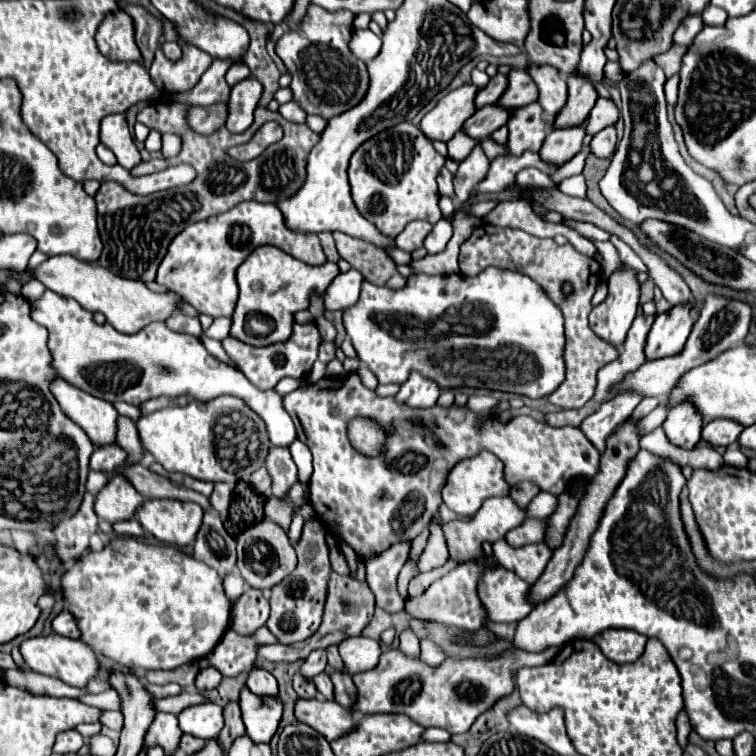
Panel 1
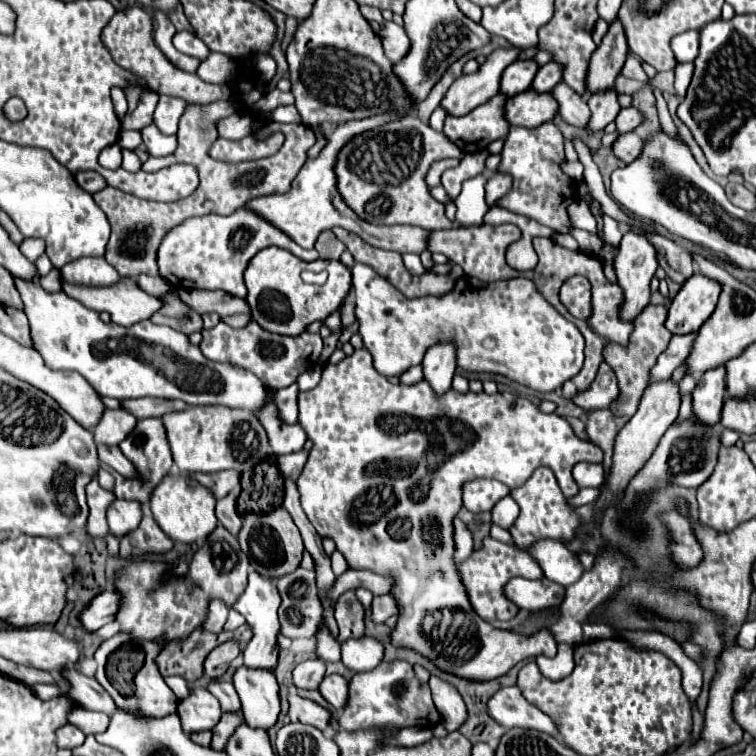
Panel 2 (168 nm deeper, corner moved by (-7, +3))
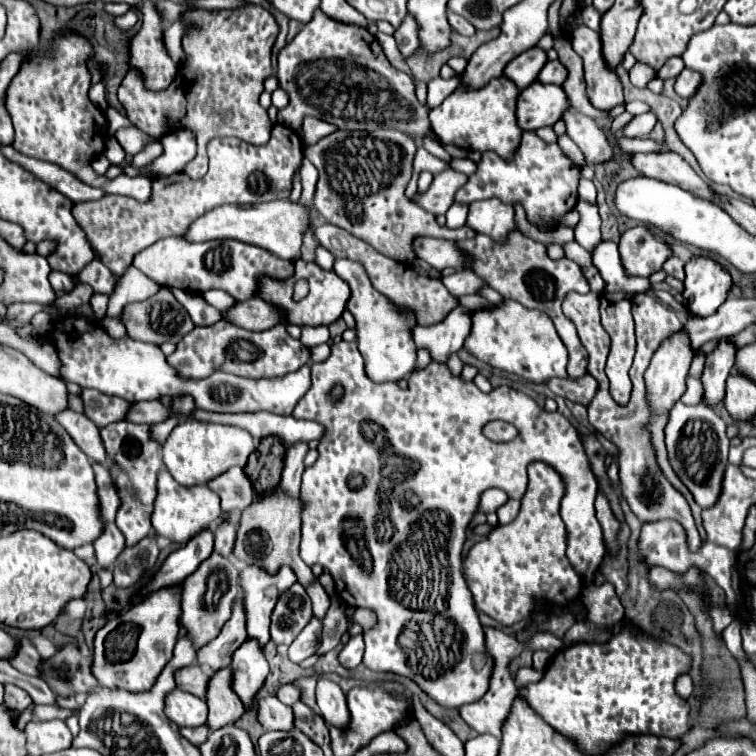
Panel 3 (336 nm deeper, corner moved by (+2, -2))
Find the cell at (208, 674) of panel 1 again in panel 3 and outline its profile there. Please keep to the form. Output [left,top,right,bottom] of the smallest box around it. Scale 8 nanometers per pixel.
[198,595,246,671]

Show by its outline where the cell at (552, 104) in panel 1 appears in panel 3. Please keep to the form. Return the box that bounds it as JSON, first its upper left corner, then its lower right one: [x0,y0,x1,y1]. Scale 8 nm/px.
[562,107,614,167]

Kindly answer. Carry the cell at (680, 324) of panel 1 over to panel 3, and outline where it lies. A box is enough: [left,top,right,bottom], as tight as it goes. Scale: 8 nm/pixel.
[684,255,732,317]

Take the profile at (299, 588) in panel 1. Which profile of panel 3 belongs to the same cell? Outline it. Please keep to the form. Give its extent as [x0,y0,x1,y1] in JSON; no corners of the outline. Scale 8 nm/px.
[270,583,312,645]

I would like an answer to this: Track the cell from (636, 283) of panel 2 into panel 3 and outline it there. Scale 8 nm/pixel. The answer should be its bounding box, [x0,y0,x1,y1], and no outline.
[620,225,672,277]

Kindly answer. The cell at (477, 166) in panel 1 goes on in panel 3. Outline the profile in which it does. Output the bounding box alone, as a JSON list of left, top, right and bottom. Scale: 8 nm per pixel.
[414,169,468,215]

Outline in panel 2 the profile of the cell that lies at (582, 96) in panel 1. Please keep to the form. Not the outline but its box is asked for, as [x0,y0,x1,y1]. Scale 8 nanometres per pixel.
[585,20,627,94]

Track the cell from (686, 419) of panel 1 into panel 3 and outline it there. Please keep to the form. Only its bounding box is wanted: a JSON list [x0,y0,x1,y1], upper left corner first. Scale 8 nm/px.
[702,341,736,407]

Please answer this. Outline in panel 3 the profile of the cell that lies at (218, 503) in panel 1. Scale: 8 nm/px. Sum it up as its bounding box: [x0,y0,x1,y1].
[216,523,238,557]

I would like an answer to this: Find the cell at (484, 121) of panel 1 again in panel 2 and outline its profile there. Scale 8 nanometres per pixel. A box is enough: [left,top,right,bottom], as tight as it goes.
[503,90,557,128]

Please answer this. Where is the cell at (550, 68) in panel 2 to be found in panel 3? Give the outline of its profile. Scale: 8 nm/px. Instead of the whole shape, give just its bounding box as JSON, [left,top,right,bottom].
[538,59,568,85]

